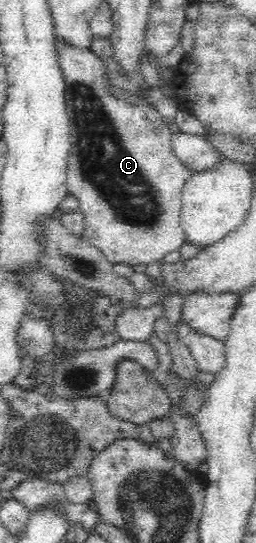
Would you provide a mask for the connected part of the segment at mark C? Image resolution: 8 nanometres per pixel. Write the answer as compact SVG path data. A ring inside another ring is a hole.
M57 33L54 35L54 48L58 64L65 82L66 109L69 114L69 129L72 137L72 144L69 147L68 172L66 173L66 186L68 193L73 195L79 203L79 210L84 215L82 239L87 241L93 248L96 248L111 263L127 263L141 269L151 263L161 263L164 257L170 252L177 252L183 244L187 243L185 231L180 221L182 207L182 189L185 180L189 177L190 169L185 167L170 144L171 129L167 126L166 120L151 105L141 100L137 105L129 103L127 99L121 99L109 92L109 83L106 77L106 61L99 59L90 48L79 48L76 45L64 41Z

